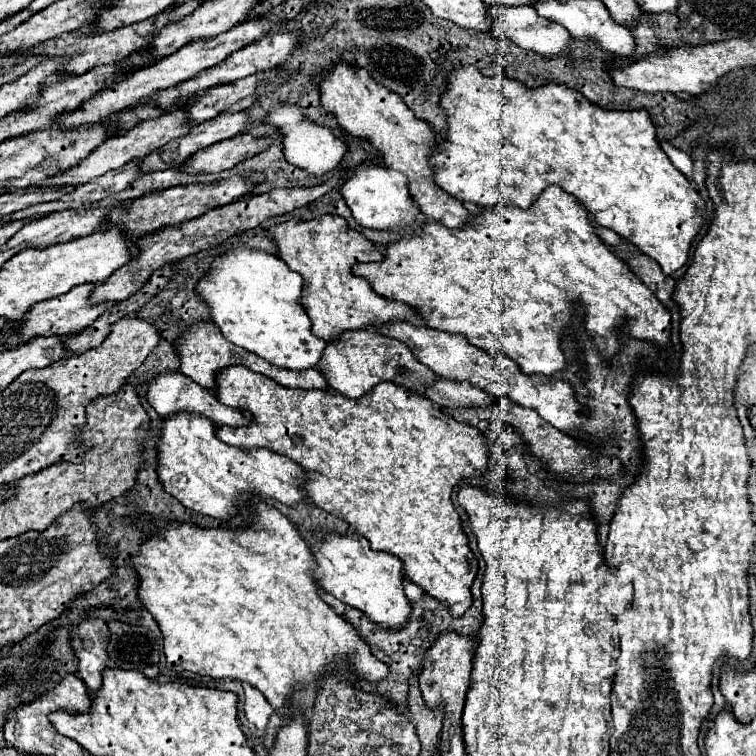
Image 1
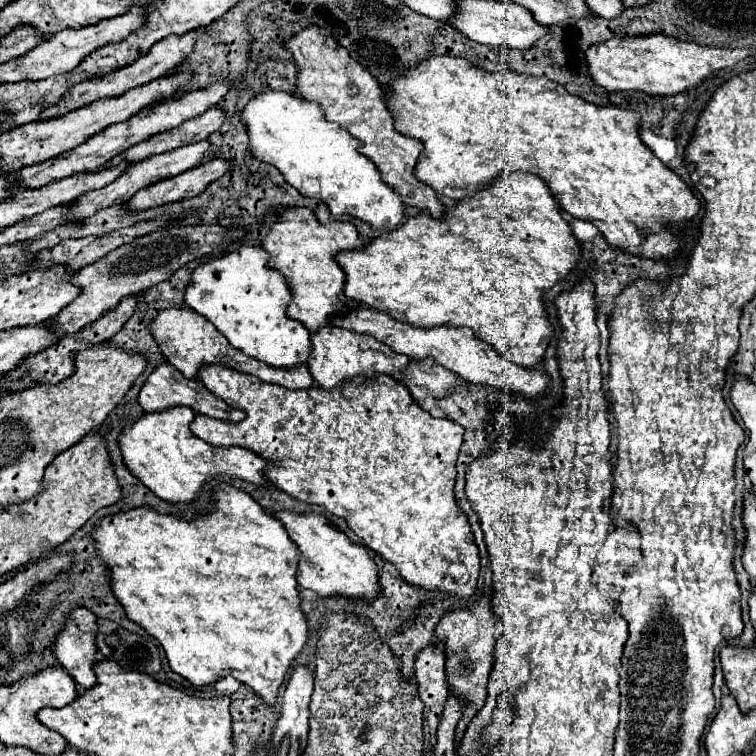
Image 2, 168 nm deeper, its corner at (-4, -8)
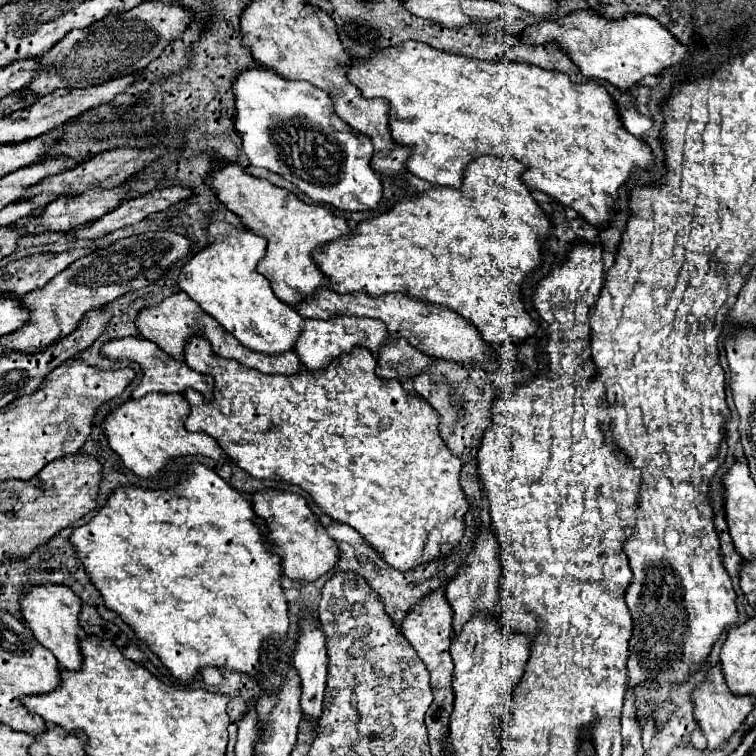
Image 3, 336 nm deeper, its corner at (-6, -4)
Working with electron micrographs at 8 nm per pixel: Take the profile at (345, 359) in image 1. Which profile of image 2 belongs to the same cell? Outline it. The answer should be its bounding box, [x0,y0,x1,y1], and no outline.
[308,326,410,390]

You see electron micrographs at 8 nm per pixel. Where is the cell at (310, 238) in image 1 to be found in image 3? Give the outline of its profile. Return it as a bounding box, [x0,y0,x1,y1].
[206,162,350,306]

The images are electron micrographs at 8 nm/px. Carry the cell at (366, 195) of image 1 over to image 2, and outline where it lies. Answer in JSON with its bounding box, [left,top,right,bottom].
[242,90,404,230]

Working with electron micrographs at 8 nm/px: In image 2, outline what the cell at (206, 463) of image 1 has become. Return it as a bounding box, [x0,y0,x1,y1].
[120,406,266,504]

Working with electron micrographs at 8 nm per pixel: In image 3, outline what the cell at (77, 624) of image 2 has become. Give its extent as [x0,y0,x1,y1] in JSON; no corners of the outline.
[20,584,82,670]

